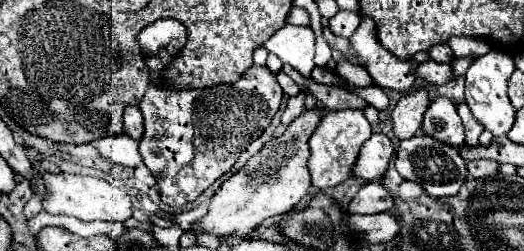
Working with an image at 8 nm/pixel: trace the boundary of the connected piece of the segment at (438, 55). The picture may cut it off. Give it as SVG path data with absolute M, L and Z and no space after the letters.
M439 43L439 45L433 45L429 49L429 57L433 61L439 61L439 63L449 63L449 61L453 61L453 51L449 49L449 45Z

